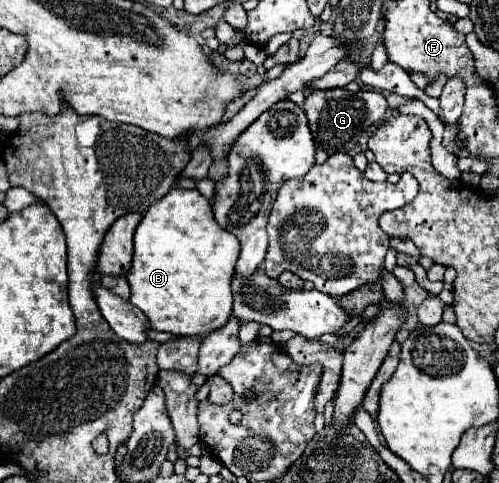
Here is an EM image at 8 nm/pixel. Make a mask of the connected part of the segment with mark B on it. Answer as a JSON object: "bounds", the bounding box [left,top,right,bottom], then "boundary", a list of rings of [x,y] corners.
{"bounds":[127,187,239,337],"boundary":[[[173,187],[165,197],[161,197],[159,201],[155,201],[147,213],[143,215],[141,223],[137,225],[135,229],[135,249],[133,249],[133,261],[131,261],[131,267],[127,271],[127,281],[129,281],[129,287],[131,287],[131,303],[135,307],[139,307],[147,321],[149,321],[149,327],[155,329],[155,331],[167,331],[171,335],[181,335],[181,337],[187,337],[187,335],[207,335],[219,327],[223,327],[229,317],[231,317],[231,303],[233,303],[233,297],[231,297],[231,277],[233,277],[233,271],[235,271],[235,261],[237,261],[237,255],[239,255],[239,243],[237,243],[237,237],[235,235],[229,235],[225,229],[217,227],[217,221],[213,219],[213,211],[209,207],[209,201],[197,191],[197,189],[179,189],[179,187]]]}

